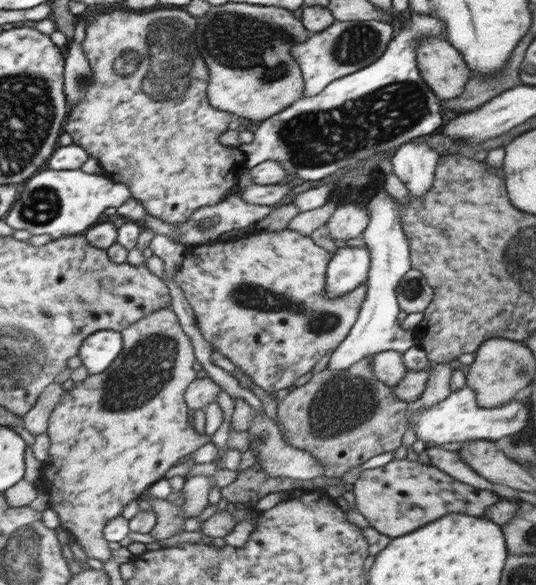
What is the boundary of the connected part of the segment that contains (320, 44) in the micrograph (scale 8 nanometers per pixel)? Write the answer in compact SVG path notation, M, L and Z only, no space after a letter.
M377 20L336 21L324 31L310 34L307 40L296 44L290 51L293 58L300 62L303 97L314 96L337 79L375 63L386 50L386 44L389 44L390 38L392 38L392 28L388 23Z

